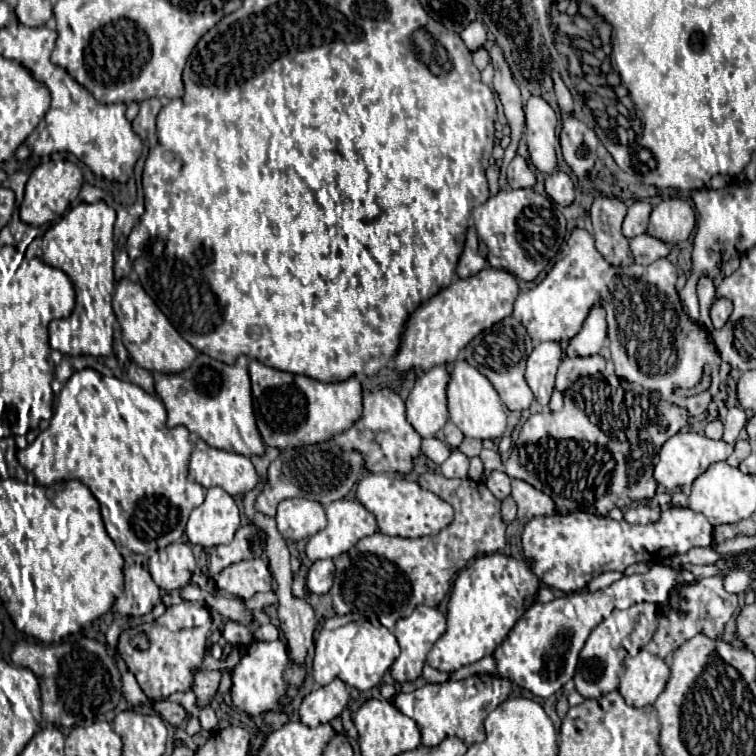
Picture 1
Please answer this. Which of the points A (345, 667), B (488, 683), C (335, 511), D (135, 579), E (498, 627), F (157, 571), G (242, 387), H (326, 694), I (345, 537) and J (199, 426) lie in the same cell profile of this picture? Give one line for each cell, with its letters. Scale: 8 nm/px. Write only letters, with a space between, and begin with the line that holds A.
A
B
C I
D
E
F
G J
H

